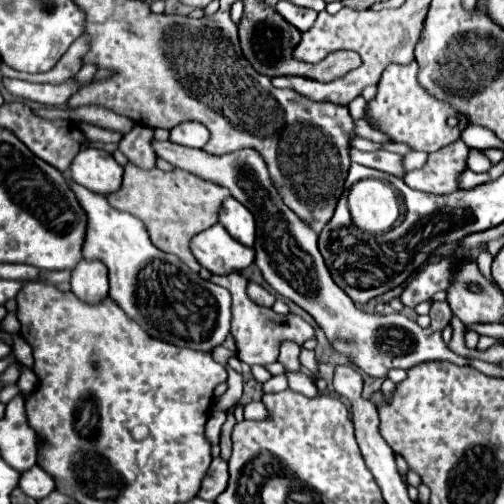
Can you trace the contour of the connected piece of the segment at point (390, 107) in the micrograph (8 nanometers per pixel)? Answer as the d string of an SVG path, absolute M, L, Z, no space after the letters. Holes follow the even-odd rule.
M410 62L406 66L392 64L388 66L378 82L378 92L374 100L366 102L366 116L370 118L372 126L386 134L392 142L402 142L408 144L412 150L422 150L422 152L436 152L442 146L448 146L450 142L460 138L460 130L469 126L468 119L450 108L446 102L440 102L432 98L430 94L424 92L424 88L416 80L418 74L418 64ZM448 116L455 116L459 120L456 128L450 128L446 124Z

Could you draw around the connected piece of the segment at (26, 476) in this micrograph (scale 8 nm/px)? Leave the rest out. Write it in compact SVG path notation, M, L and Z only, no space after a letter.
M36 464L30 470L22 472L20 488L28 496L32 496L34 500L40 500L40 498L46 498L54 490L54 480L52 480L52 476L42 466Z

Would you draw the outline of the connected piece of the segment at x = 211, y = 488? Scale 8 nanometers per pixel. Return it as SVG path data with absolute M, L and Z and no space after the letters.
M214 458L198 496L202 500L214 502L226 490L226 486L228 486L228 462L224 458Z

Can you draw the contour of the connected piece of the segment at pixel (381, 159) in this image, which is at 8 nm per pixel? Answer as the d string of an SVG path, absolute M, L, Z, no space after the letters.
M356 148L350 150L350 160L352 162L358 162L358 164L364 164L364 166L370 166L370 168L378 168L382 172L388 172L388 174L394 174L394 176L404 176L402 172L402 156L396 156L392 152L384 152L384 150L378 150L378 152L360 152Z

